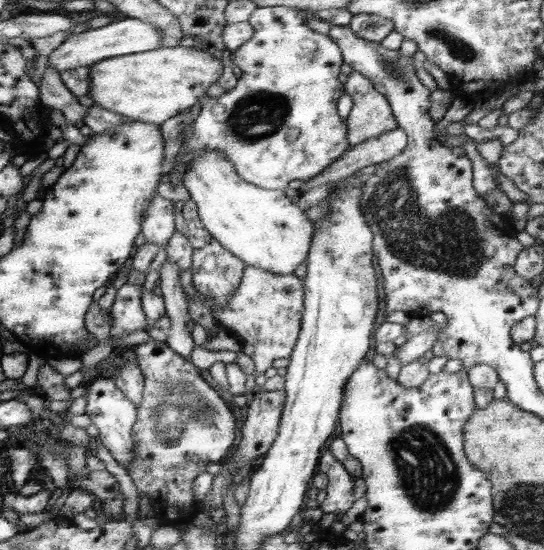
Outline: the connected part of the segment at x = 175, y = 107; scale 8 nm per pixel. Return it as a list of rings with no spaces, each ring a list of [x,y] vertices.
[[[174,46],[139,54],[110,58],[89,67],[90,91],[94,104],[124,115],[132,121],[161,125],[168,118],[188,112],[207,95],[208,87],[218,84],[224,65],[204,50]]]

